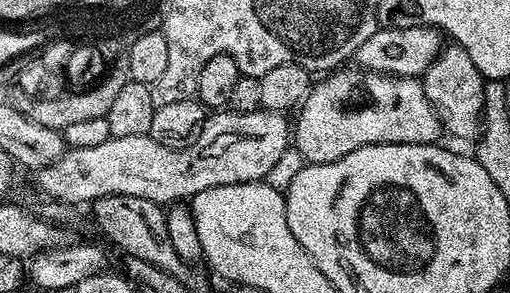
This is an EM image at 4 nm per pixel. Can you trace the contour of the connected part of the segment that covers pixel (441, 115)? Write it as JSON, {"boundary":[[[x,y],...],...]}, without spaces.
{"boundary":[[[447,44],[440,49],[438,56],[429,64],[421,75],[425,96],[437,116],[440,127],[455,138],[474,139],[480,133],[483,112],[483,73],[469,60],[469,52],[454,44]]]}

